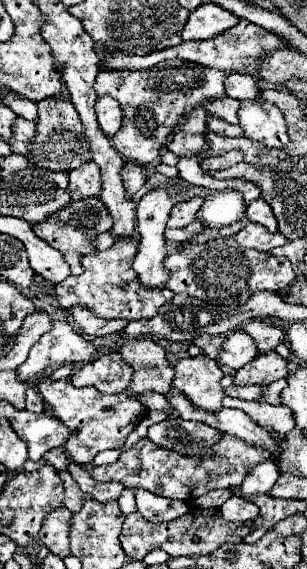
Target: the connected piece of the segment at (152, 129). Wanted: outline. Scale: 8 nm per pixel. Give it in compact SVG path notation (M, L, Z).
M167 59L151 69L127 71L127 69L101 69L95 81L97 95L111 95L119 101L123 111L123 125L113 137L115 149L131 161L141 165L159 159L163 145L169 141L173 131L183 121L183 115L201 107L209 99L225 97L223 81L229 73L209 69L203 65L193 65L183 59Z

